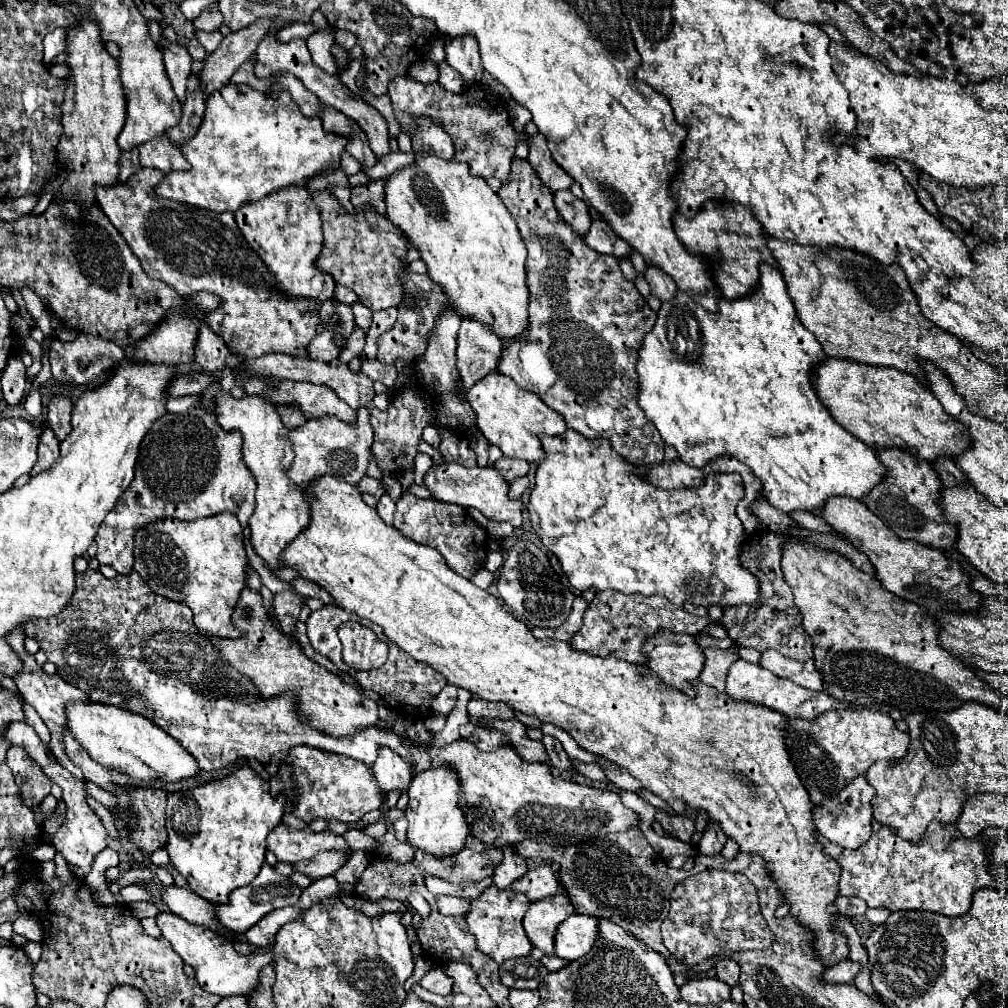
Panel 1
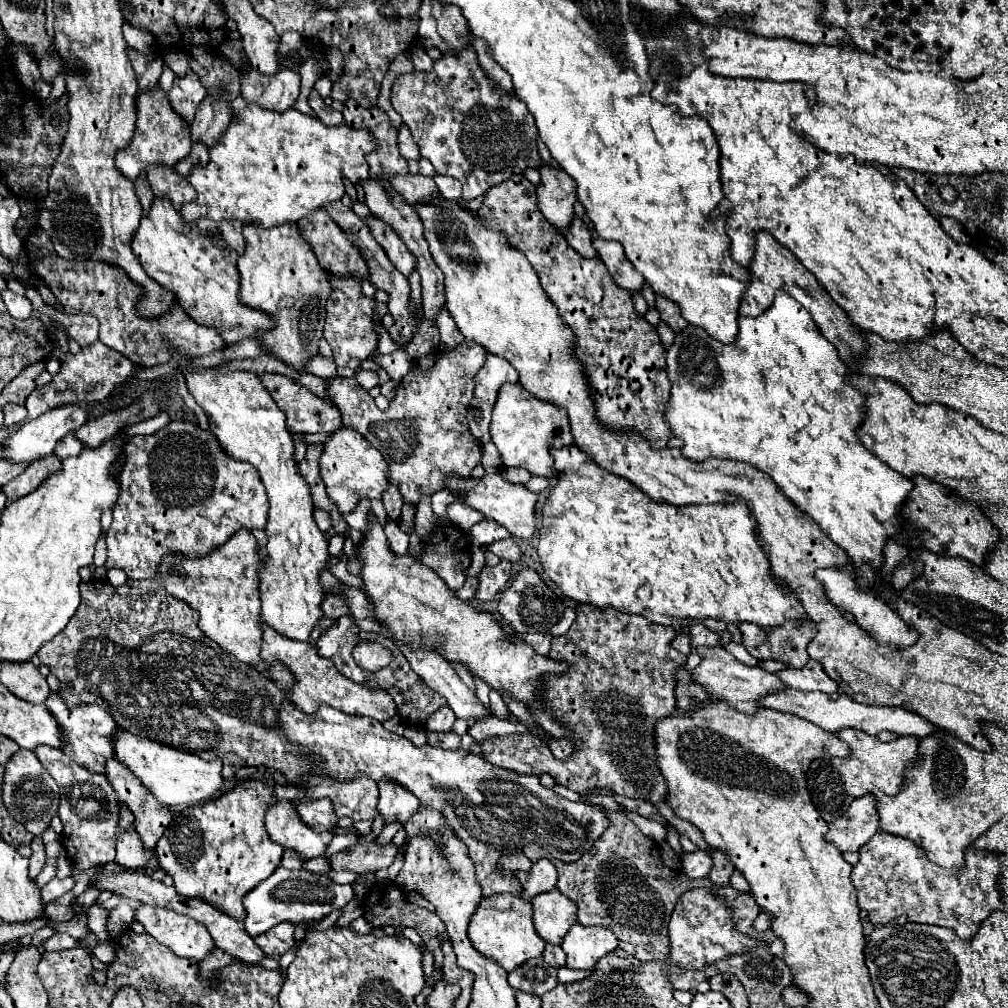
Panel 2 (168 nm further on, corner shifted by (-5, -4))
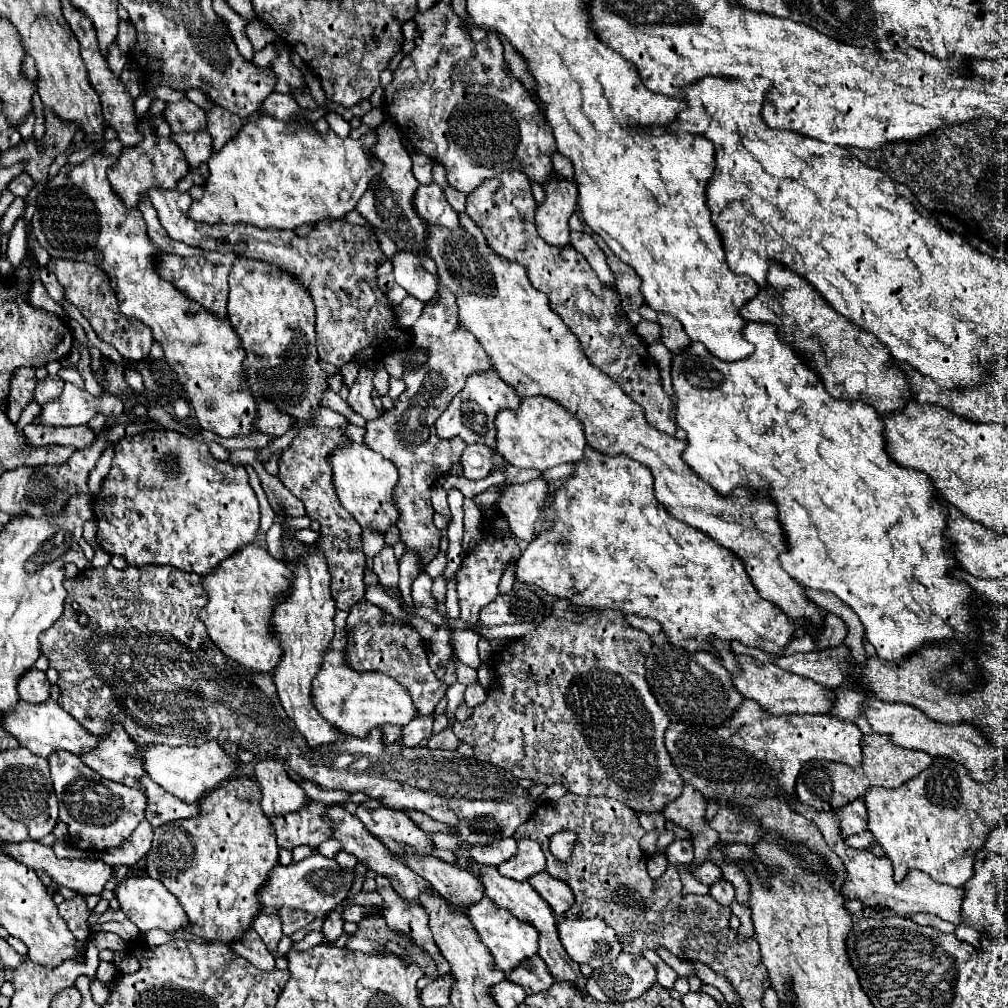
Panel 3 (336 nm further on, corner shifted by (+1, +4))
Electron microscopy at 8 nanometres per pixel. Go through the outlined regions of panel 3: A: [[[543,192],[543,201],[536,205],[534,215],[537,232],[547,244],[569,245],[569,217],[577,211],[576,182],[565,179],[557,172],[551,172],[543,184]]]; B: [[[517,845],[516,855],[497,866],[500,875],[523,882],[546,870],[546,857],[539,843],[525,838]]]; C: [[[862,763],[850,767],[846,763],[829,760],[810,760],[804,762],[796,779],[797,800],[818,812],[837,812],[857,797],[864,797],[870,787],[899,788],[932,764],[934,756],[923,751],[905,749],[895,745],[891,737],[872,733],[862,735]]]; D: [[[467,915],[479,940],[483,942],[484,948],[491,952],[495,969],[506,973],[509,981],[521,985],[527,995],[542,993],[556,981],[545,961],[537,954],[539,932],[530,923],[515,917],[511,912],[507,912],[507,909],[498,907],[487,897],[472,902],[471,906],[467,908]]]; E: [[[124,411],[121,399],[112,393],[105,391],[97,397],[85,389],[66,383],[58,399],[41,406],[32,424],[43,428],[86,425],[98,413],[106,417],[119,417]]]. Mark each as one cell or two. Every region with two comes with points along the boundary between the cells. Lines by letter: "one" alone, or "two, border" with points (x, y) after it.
A: one
B: one
C: one
D: two, border (536, 954), (525, 958), (507, 975)
E: one

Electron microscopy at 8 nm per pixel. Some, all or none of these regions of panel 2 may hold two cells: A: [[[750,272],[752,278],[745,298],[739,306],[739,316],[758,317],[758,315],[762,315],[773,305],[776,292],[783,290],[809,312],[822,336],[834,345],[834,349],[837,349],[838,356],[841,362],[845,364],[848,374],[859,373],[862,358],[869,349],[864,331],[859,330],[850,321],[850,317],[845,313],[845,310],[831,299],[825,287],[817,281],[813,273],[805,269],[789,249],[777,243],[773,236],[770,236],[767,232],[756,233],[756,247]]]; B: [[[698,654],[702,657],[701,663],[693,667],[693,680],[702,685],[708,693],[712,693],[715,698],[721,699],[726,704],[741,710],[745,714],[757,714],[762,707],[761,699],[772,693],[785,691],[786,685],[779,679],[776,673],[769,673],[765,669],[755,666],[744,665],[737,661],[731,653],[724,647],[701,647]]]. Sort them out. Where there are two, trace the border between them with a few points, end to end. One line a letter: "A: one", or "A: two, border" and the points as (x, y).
A: one
B: one

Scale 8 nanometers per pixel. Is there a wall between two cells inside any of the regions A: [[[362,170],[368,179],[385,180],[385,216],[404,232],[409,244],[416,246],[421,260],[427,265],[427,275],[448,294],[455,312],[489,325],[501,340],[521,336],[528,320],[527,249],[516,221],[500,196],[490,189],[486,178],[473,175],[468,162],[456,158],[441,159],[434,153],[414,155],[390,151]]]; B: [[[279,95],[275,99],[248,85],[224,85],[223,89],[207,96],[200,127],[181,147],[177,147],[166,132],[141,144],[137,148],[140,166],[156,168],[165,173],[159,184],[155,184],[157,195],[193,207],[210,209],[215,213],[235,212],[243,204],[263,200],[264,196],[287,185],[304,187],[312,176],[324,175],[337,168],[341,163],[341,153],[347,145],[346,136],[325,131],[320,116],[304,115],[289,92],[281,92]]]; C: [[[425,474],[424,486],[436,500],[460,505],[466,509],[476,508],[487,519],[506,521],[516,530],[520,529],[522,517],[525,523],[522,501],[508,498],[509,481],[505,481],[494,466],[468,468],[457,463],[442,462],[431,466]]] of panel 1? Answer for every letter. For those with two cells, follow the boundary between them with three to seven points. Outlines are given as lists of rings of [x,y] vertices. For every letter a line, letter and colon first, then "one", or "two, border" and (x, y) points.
A: two, border (415, 155), (411, 164), (397, 170), (385, 180)
B: two, border (181, 147), (180, 150), (189, 167), (187, 169), (171, 170), (165, 174)
C: one

